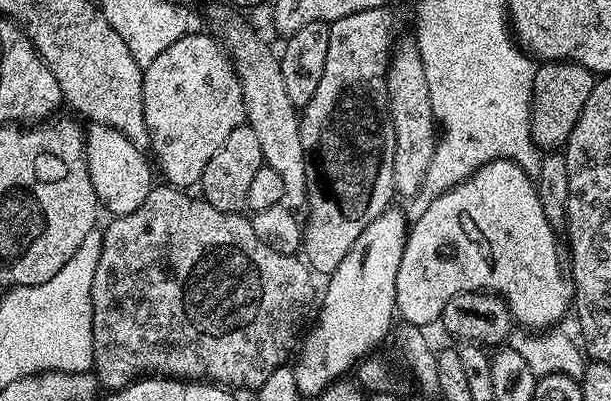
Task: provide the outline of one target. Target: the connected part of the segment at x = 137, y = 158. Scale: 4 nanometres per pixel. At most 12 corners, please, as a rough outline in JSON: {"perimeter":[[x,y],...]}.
{"perimeter":[[118,130],[86,133],[97,202],[117,217],[154,188],[149,158]]}

